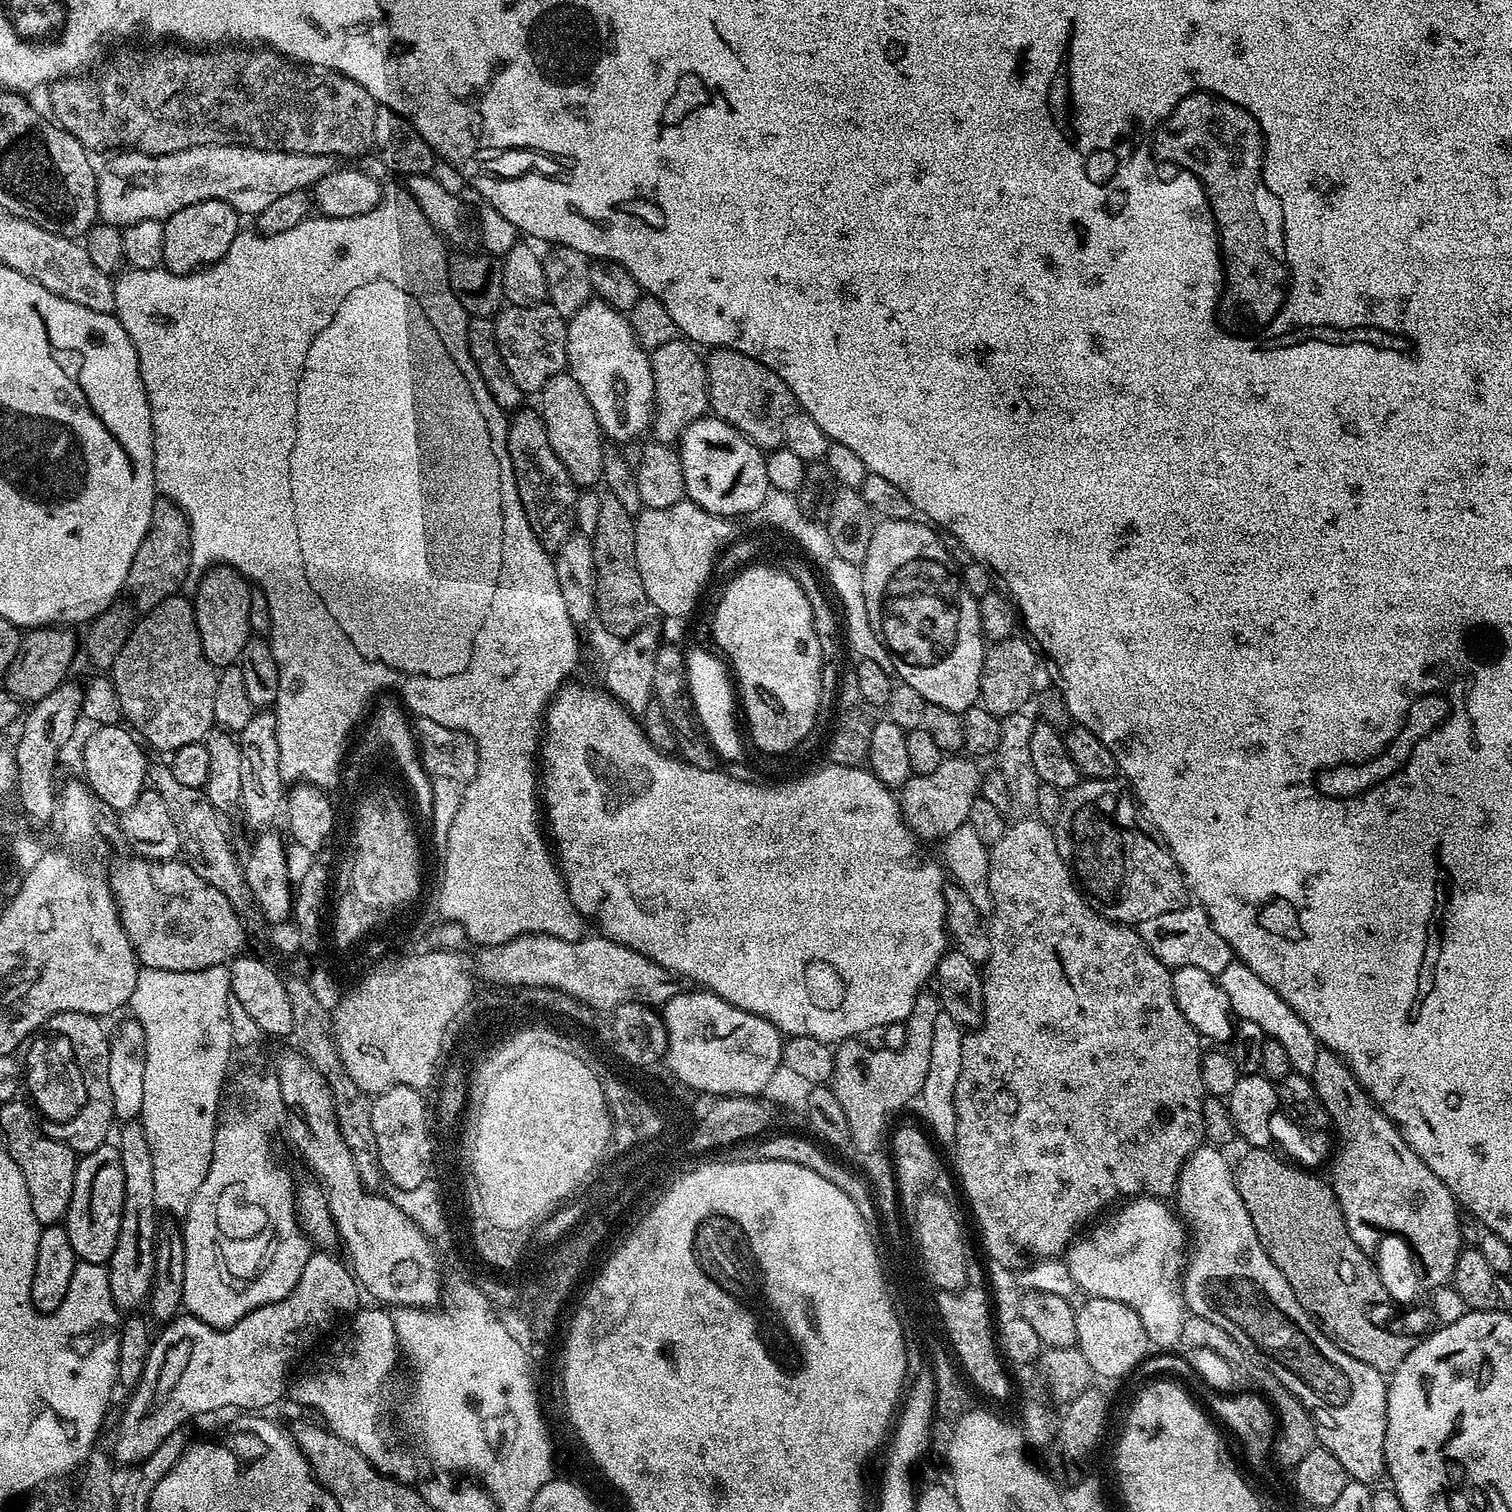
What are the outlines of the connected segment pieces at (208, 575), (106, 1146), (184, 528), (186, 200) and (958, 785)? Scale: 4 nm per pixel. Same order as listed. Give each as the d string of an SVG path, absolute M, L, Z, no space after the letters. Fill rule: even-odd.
M213 566L199 577L200 585L194 595L198 634L208 661L223 670L240 659L246 642L252 636L250 598L253 589L243 574L227 566Z
M105 1142L93 1150L85 1152L77 1159L76 1173L74 1174L74 1194L70 1198L70 1206L66 1217L66 1227L70 1246L74 1246L77 1261L86 1264L107 1265L109 1258L114 1254L114 1246L118 1246L118 1230L122 1226L122 1202L124 1201L124 1175L120 1161L119 1147Z
M167 498L157 499L152 511L152 529L146 538L142 538L142 546L138 546L138 554L134 554L134 562L130 566L127 591L132 591L137 606L141 608L139 611L147 614L168 596L177 595L188 580L188 572L192 571L192 539L188 517L180 505L173 504Z
M214 144L188 154L161 158L137 150L121 151L97 173L101 221L125 228L134 222L167 220L178 210L206 200L225 200L242 216L255 216L275 199L298 189L309 189L342 166L336 155L298 155L262 151L238 144Z
M950 756L928 775L913 775L900 789L901 812L914 836L921 841L943 841L960 825L967 823L970 806L978 798L982 772L973 759ZM924 839L924 840L923 840Z

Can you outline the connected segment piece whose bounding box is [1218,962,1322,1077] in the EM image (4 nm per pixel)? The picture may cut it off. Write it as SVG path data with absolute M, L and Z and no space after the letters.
M1233 962L1230 966L1226 966L1218 981L1228 995L1231 1015L1237 1021L1245 1020L1262 1026L1267 1039L1282 1042L1282 1050L1286 1050L1286 1058L1290 1058L1292 1071L1300 1076L1311 1077L1314 1062L1322 1050L1322 1045L1314 1038L1310 1026L1306 1026L1302 1018L1298 1018L1292 1007L1274 989L1266 986L1266 982L1262 982L1262 978L1258 978L1258 974L1254 974L1254 970L1250 970L1250 966L1245 964Z

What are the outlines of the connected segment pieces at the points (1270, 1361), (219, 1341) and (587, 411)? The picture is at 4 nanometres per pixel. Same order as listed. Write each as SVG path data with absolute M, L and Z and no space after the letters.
M1216 1146L1196 1148L1188 1155L1188 1161L1182 1166L1180 1176L1176 1180L1174 1200L1180 1203L1180 1208L1178 1207L1179 1213L1182 1216L1184 1214L1185 1217L1183 1216L1183 1219L1186 1221L1186 1224L1186 1219L1188 1219L1189 1225L1187 1224L1187 1227L1190 1229L1190 1232L1190 1227L1192 1227L1192 1232L1196 1235L1196 1253L1193 1254L1192 1261L1189 1262L1188 1269L1184 1272L1184 1288L1182 1287L1182 1295L1187 1311L1198 1318L1206 1318L1206 1322L1214 1322L1214 1326L1218 1326L1221 1330L1226 1330L1226 1334L1230 1334L1230 1338L1234 1338L1234 1342L1238 1342L1238 1346L1244 1352L1245 1357L1251 1358L1259 1367L1265 1368L1271 1376L1278 1378L1278 1382L1282 1382L1282 1386L1286 1386L1286 1390L1290 1390L1290 1394L1294 1394L1294 1398L1298 1398L1298 1402L1302 1402L1302 1406L1306 1406L1306 1410L1312 1415L1312 1420L1316 1424L1316 1438L1319 1447L1324 1448L1330 1454L1334 1454L1342 1462L1342 1466L1347 1470L1351 1479L1371 1485L1373 1483L1372 1480L1378 1479L1379 1476L1383 1477L1386 1472L1384 1451L1386 1450L1388 1380L1385 1373L1366 1366L1366 1362L1358 1362L1358 1358L1350 1358L1350 1354L1343 1352L1321 1330L1319 1324L1313 1320L1312 1315L1298 1302L1298 1298L1294 1298L1294 1290L1290 1290L1290 1282L1286 1282L1286 1278L1282 1278L1282 1270L1278 1270L1278 1266L1274 1266L1274 1262L1270 1262L1270 1254L1266 1254L1262 1242L1258 1242L1258 1236L1254 1230L1254 1222L1250 1222L1250 1214L1246 1210L1246 1202L1242 1202L1242 1194L1238 1194L1233 1165L1230 1163L1230 1160L1228 1164L1227 1158L1220 1152L1223 1151Z
M313 1251L289 1296L254 1309L232 1328L211 1328L198 1317L177 1315L170 1328L180 1337L164 1352L152 1397L145 1404L130 1405L120 1420L116 1441L110 1447L115 1463L138 1466L170 1434L188 1426L184 1424L191 1425L198 1414L228 1408L268 1410L264 1408L278 1403L289 1383L288 1367L299 1358L304 1339L318 1335L332 1316L347 1317L361 1307L362 1289L351 1267L332 1254Z
M567 371L559 372L539 392L538 411L546 426L546 434L550 434L550 446L554 446L554 454L566 466L569 476L580 486L596 486L601 483L604 471L602 458L606 447L606 437L600 430L600 423L594 414L594 406L590 406L590 398L582 394L582 386Z

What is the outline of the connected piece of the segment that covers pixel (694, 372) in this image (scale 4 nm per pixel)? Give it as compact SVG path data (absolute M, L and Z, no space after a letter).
M677 338L650 352L656 399L656 411L652 418L650 436L657 444L675 445L681 434L709 411L705 357L699 356L695 350L697 351L687 339Z

